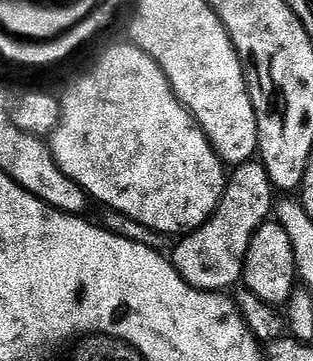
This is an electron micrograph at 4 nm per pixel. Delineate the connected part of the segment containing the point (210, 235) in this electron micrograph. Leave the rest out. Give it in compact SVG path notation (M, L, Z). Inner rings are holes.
M256 159L235 166L228 173L228 185L224 188L224 193L220 197L219 203L216 204L212 216L204 224L199 225L190 233L183 234L177 240L180 242L177 243L176 250L174 250L174 245L170 253L173 267L178 271L178 275L182 275L182 279L186 279L186 283L190 283L190 287L200 289L204 293L219 293L231 290L231 285L239 286L244 275L244 260L248 254L250 243L254 239L258 227L262 227L265 221L273 216L273 213L274 190L272 180L269 179L264 166Z

